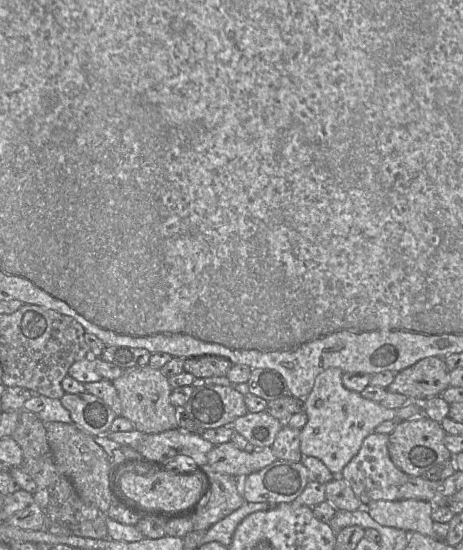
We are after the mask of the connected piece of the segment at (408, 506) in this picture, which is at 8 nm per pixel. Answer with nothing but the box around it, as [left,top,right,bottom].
[364,500,435,534]

